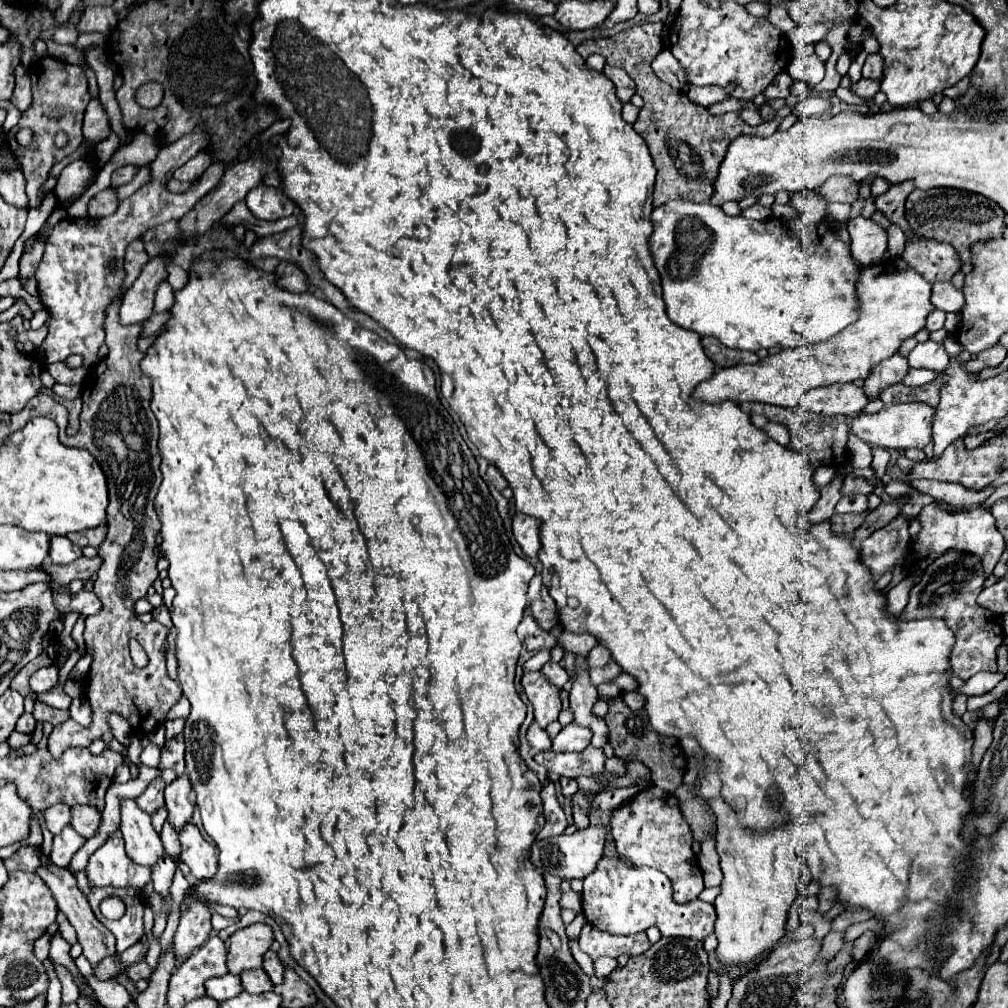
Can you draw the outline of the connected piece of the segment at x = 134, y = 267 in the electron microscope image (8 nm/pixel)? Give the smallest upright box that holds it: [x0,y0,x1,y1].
[125,242,149,290]

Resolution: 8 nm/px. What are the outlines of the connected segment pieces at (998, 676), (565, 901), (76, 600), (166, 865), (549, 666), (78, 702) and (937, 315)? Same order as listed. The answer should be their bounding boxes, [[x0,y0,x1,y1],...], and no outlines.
[[951,672,1005,696],[561,890,581,912],[67,590,101,616],[151,856,175,896],[541,662,569,688],[69,696,92,727],[925,310,945,332]]

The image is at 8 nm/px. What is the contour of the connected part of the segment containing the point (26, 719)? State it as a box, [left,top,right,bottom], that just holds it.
[17,714,35,734]

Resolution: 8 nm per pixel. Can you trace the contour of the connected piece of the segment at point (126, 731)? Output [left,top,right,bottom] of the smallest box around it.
[107,714,133,746]

